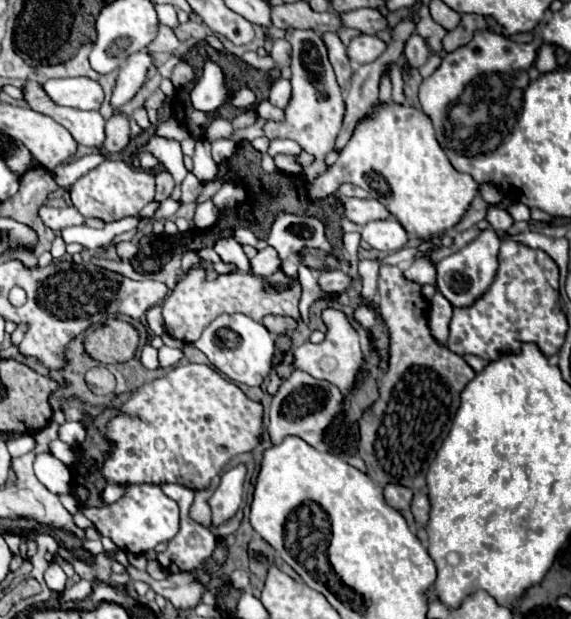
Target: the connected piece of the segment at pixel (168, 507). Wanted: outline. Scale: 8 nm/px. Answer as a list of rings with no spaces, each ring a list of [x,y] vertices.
[[[129,485],[129,491],[107,509],[83,509],[83,515],[97,527],[101,535],[107,535],[121,551],[143,555],[159,543],[167,543],[179,531],[177,503],[163,495],[157,485]]]

